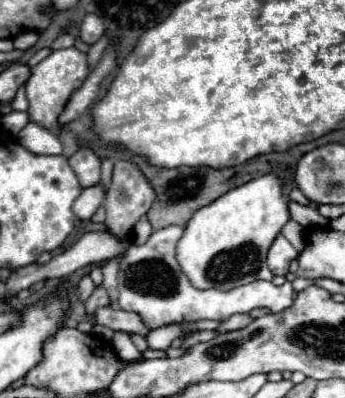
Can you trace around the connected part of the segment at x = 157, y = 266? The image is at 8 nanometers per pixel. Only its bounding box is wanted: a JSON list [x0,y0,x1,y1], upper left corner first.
[117,225,294,329]

